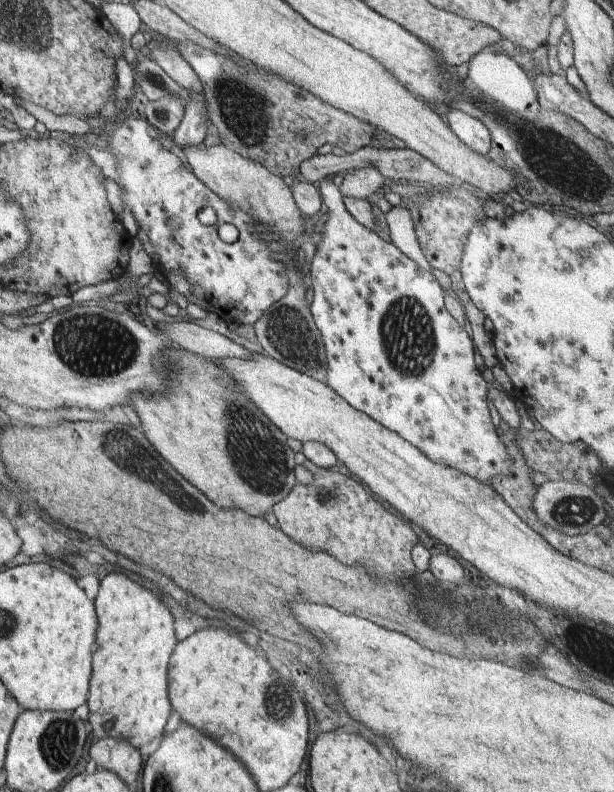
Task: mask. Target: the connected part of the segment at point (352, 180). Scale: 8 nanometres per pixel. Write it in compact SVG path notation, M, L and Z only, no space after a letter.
M373 167L362 168L350 172L344 176L342 184L339 186L342 196L352 197L355 199L367 200L371 194L378 192L382 188L385 188L387 185L387 180Z

